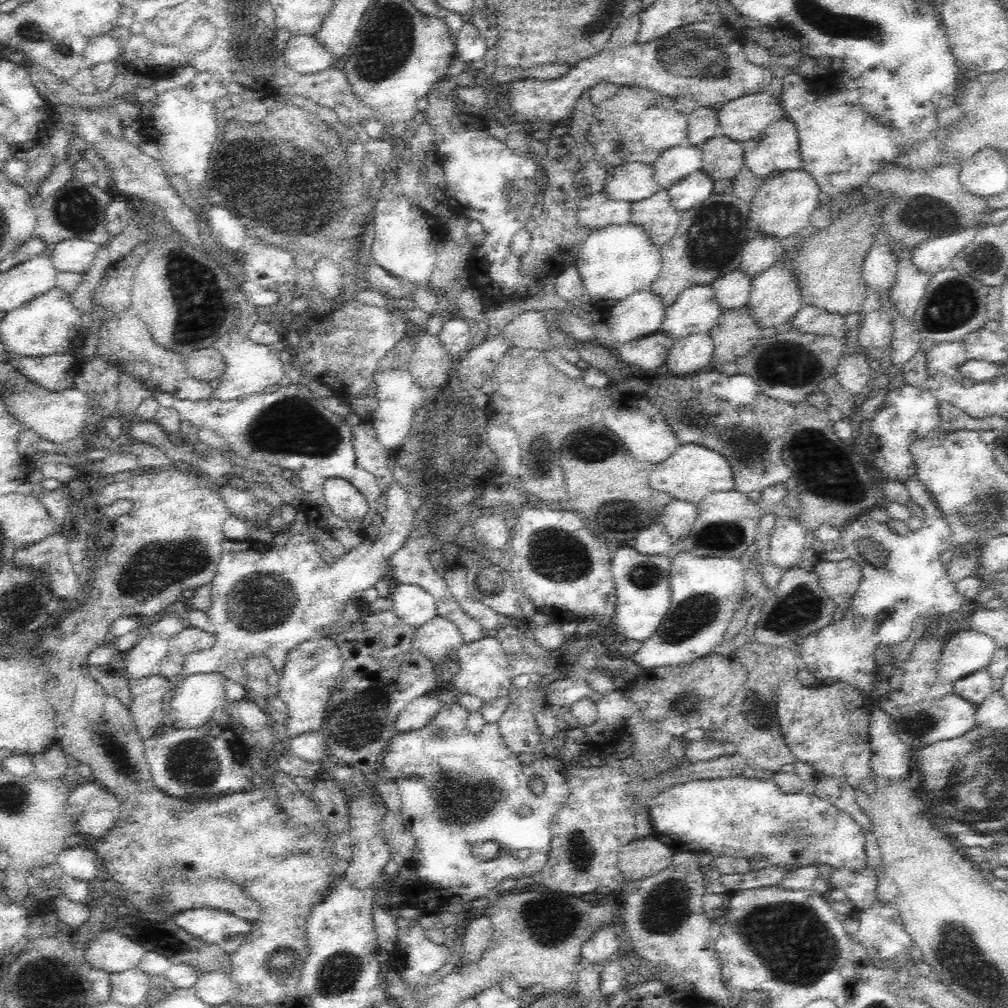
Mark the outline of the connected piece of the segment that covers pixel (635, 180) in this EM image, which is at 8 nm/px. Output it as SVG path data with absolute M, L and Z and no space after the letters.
M630 162L614 168L614 172L606 178L604 192L612 200L626 200L626 202L638 202L646 196L652 196L658 190L658 184L654 182L652 168L648 164Z

